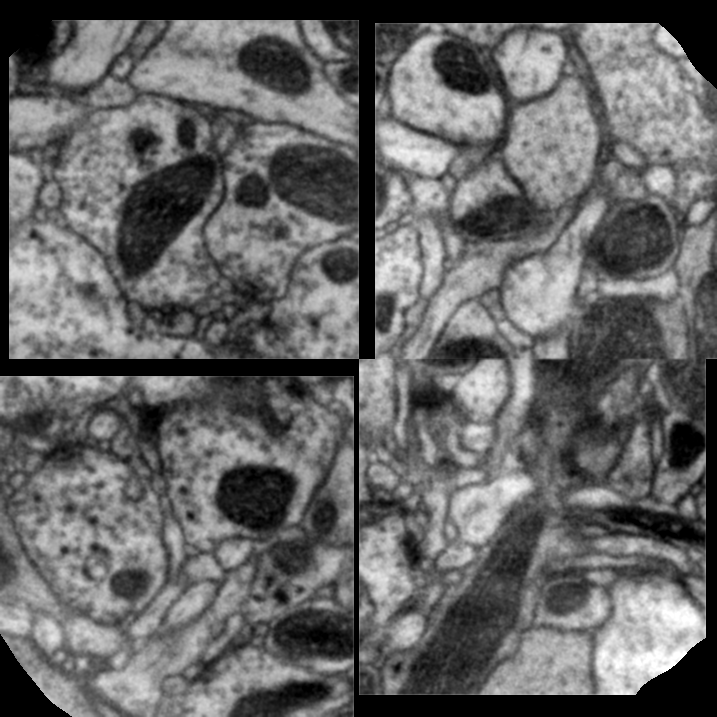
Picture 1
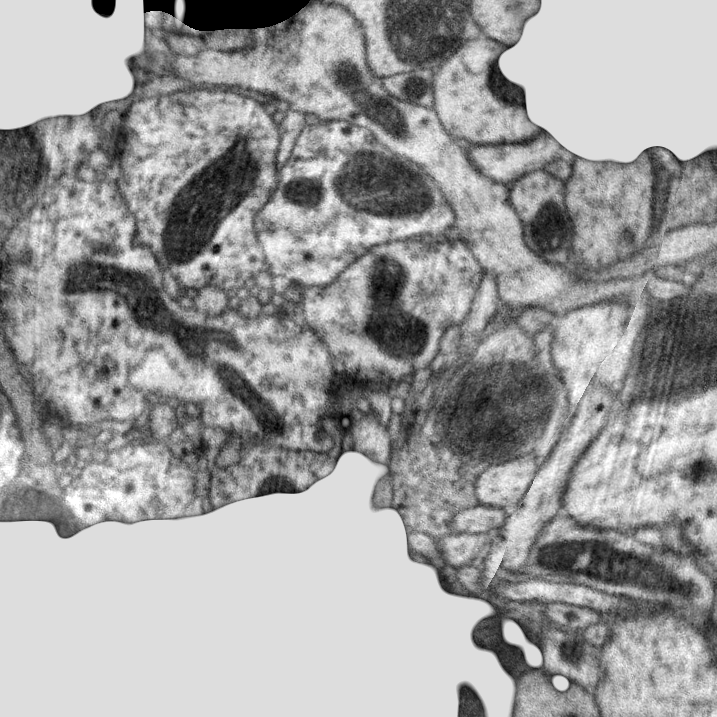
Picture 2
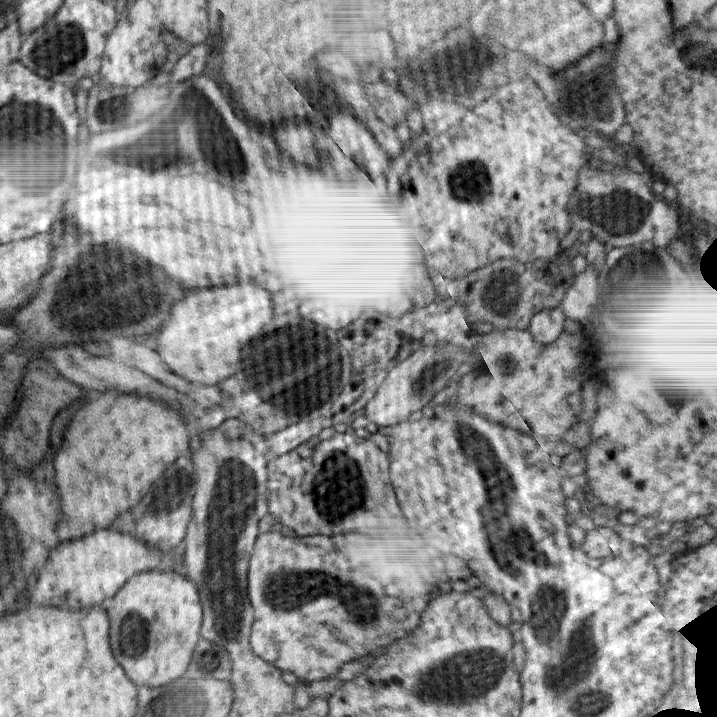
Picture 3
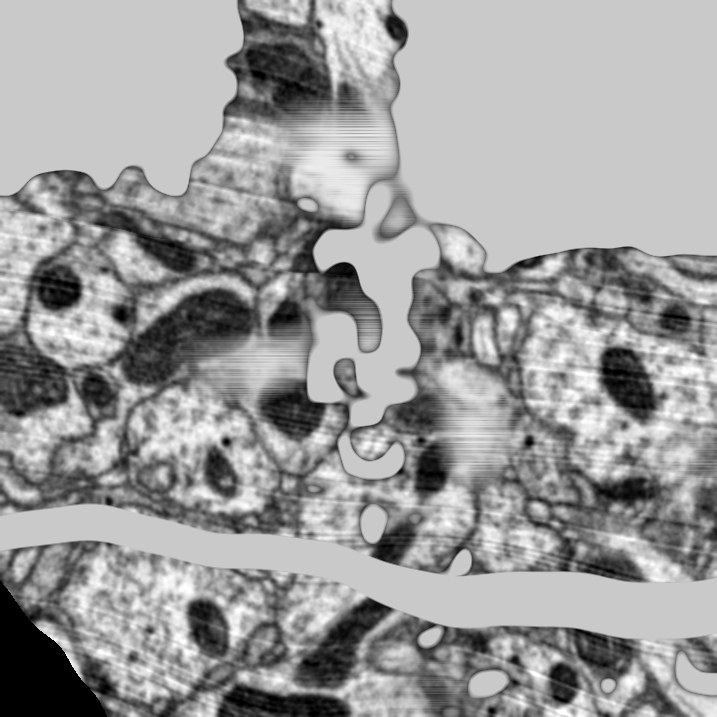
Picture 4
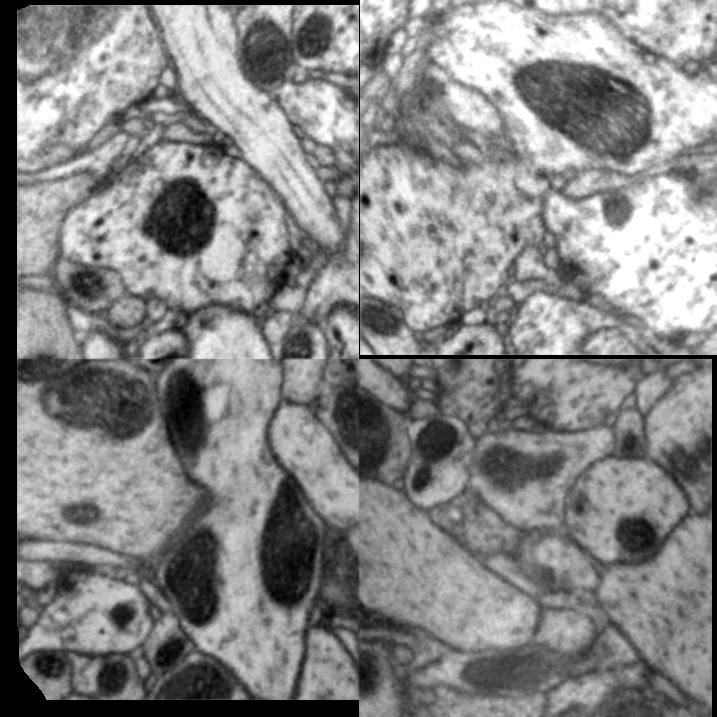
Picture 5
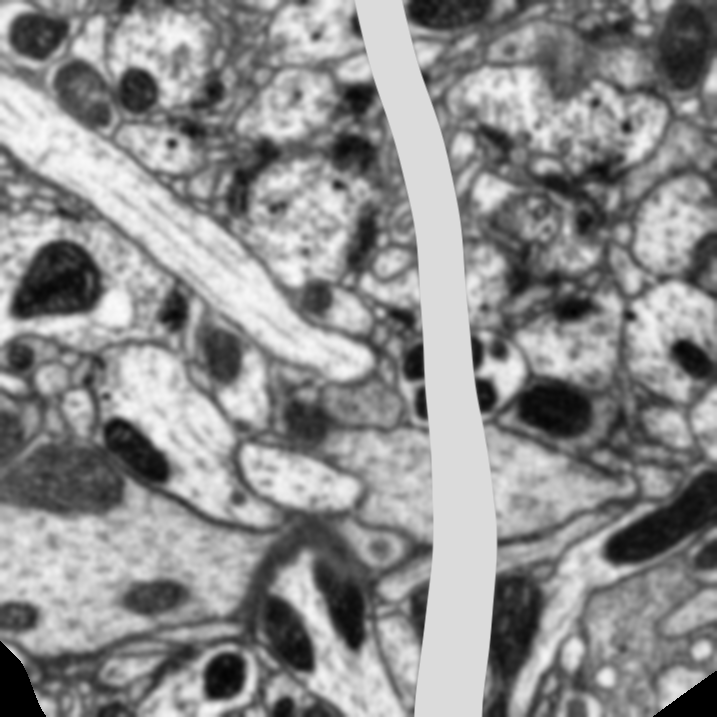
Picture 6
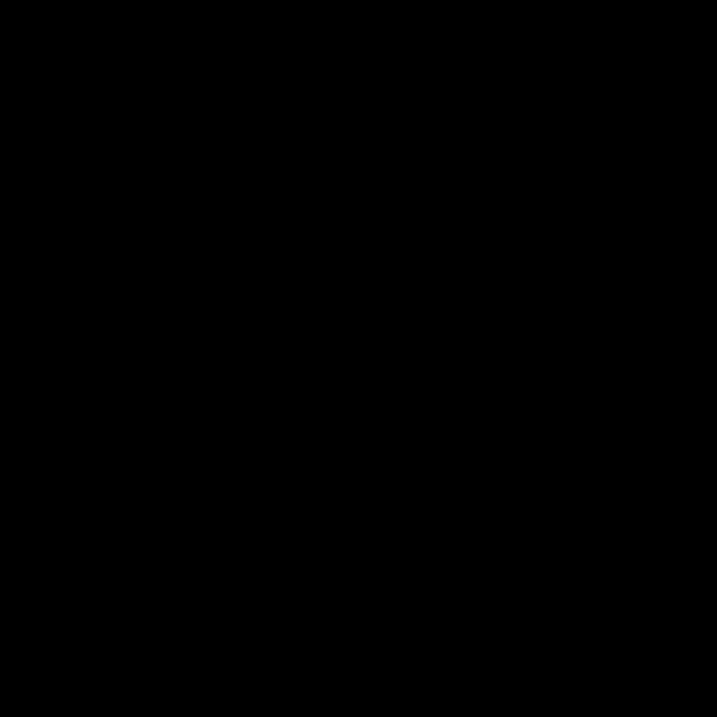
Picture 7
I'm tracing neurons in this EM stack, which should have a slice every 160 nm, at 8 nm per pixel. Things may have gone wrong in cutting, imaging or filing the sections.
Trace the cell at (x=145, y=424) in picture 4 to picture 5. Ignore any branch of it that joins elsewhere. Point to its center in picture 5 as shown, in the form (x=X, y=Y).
(x=572, y=395)

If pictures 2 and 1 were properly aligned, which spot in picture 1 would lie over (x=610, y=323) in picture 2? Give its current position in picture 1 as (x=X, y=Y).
(x=567, y=285)

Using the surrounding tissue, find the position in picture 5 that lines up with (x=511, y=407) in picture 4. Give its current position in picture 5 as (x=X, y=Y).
(x=302, y=254)

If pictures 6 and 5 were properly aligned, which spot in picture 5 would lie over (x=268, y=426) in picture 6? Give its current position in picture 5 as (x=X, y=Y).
(x=308, y=391)

